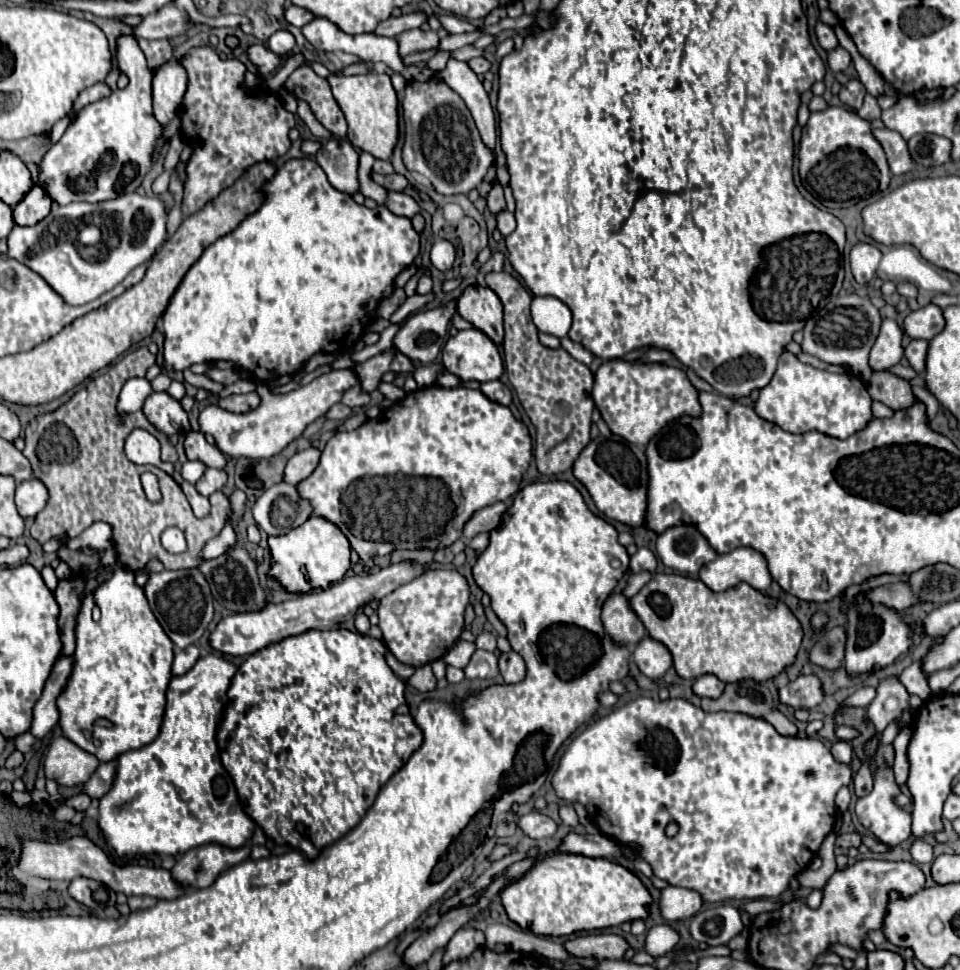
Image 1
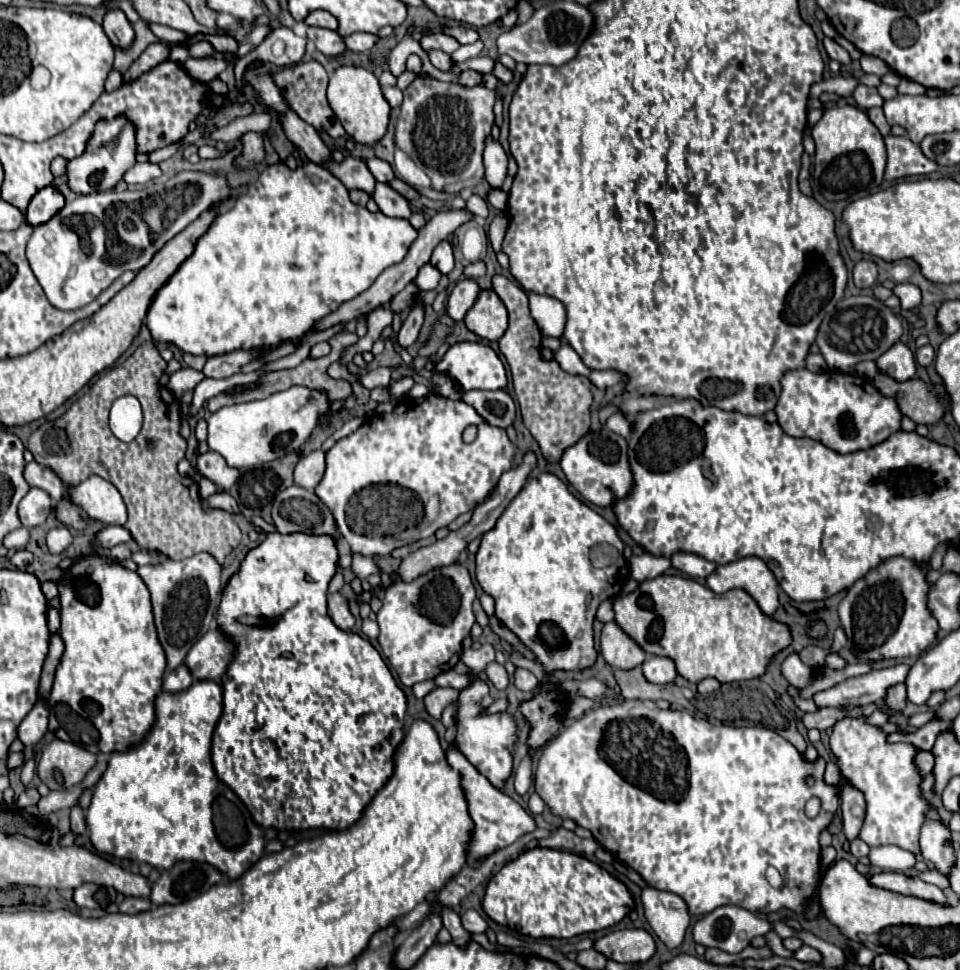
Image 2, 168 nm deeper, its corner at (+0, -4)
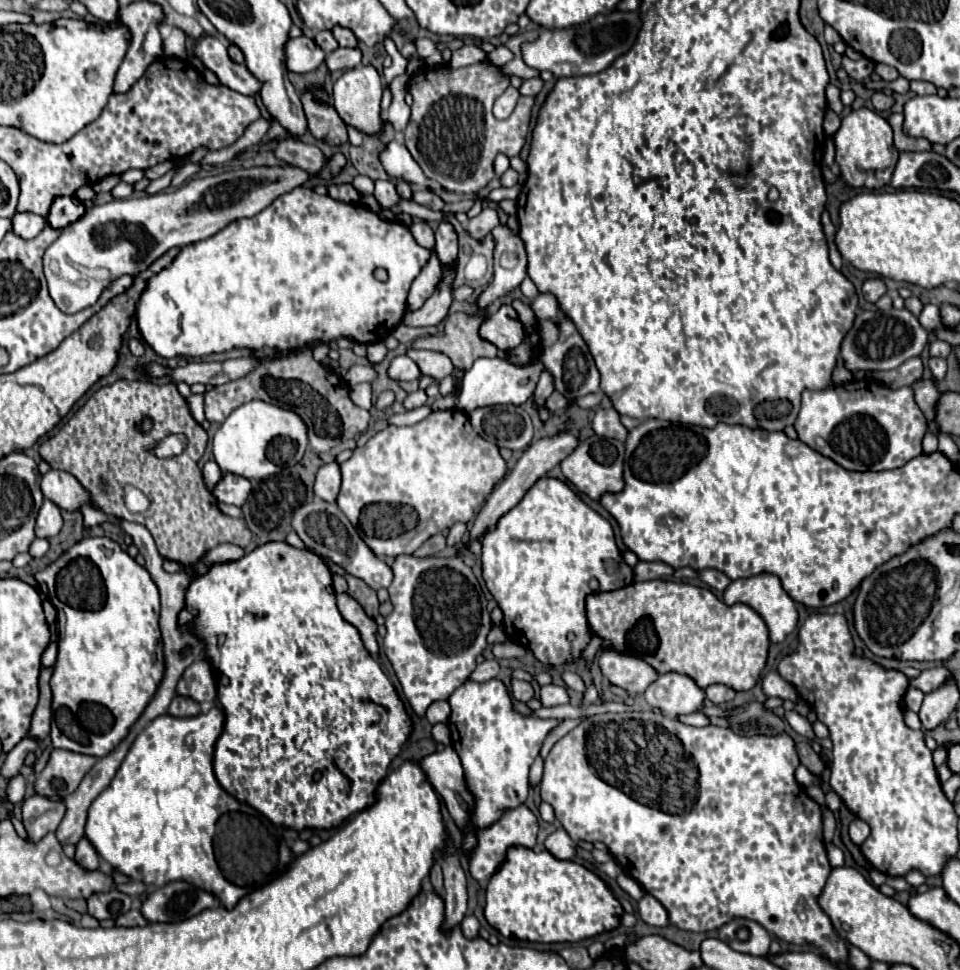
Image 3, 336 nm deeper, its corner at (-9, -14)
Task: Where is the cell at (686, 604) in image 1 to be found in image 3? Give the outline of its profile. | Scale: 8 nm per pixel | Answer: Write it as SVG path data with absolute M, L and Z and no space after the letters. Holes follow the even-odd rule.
M653 579L633 583L631 587L623 587L619 591L589 595L587 619L591 631L603 637L603 641L613 645L619 653L641 657L659 673L677 671L689 675L701 689L707 689L713 683L723 683L733 691L749 691L759 683L761 671L767 665L769 631L761 615L743 603L729 607L703 587Z

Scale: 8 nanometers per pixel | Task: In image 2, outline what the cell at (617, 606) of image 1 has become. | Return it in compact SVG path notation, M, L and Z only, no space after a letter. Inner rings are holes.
M606 623L600 635L600 653L614 669L634 669L644 663L646 653L614 623Z

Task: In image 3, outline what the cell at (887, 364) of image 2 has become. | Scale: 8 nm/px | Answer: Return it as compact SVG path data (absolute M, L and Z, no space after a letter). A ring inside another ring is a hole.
M919 379L915 381L913 385L913 393L915 393L915 403L919 405L919 409L925 413L925 417L929 419L929 429L939 435L935 423L933 423L933 417L935 417L935 403L939 399L939 391L935 389L935 385L927 379Z

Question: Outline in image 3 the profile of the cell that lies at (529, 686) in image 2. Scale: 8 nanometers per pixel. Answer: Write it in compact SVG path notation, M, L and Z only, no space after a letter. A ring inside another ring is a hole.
M543 685L541 691L539 691L539 695L541 695L541 703L545 707L561 705L561 703L567 703L569 701L565 687L557 687L557 685Z

